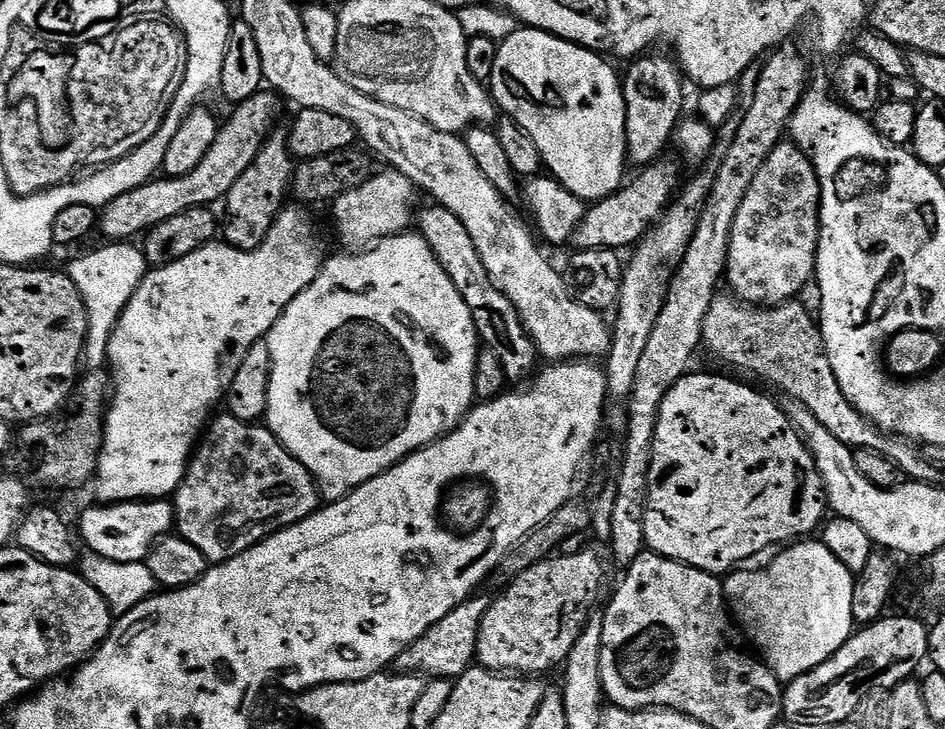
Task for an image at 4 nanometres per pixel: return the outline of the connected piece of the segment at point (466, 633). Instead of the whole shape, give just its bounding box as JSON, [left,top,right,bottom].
[394,595,490,681]

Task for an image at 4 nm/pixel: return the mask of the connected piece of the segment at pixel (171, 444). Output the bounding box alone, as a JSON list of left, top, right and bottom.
[94,207,326,504]

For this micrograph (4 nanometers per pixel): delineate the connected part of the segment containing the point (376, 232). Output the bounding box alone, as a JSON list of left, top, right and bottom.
[331,170,418,250]

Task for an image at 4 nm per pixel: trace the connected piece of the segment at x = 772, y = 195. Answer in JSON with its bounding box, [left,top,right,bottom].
[726,142,820,306]

